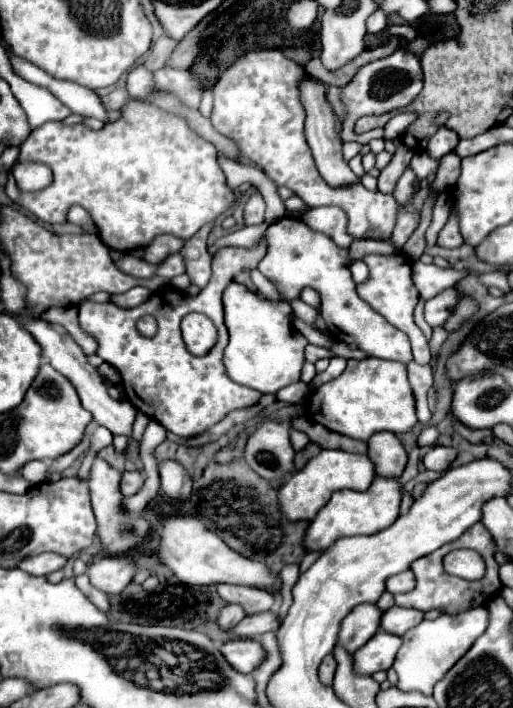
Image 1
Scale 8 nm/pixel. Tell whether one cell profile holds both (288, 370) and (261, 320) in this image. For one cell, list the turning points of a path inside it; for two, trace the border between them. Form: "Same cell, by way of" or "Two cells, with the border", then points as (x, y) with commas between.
Same cell, by way of (278, 345)

